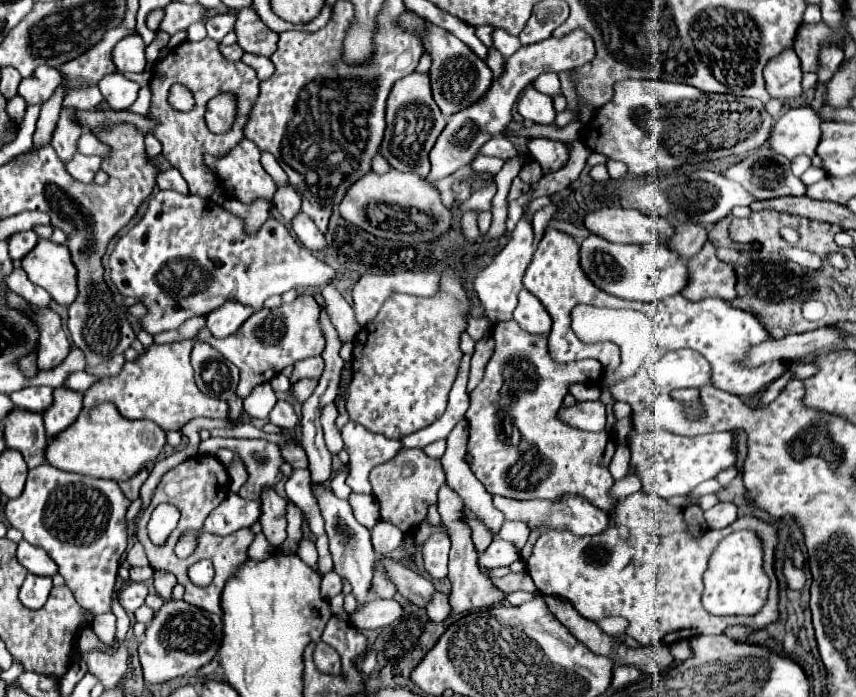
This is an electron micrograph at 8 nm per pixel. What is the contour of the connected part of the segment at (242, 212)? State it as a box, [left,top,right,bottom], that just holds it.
[222,196,270,232]

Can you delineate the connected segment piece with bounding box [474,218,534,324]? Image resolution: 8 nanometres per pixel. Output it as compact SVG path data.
M522 218L518 222L518 226L514 228L512 232L512 238L510 242L502 248L500 254L496 254L496 258L492 260L490 266L486 266L476 282L474 282L474 290L486 310L486 316L490 318L492 324L498 324L498 322L504 322L504 320L510 320L512 318L512 312L516 308L516 296L518 292L524 288L522 286L522 276L532 260L532 226L526 222L526 218Z

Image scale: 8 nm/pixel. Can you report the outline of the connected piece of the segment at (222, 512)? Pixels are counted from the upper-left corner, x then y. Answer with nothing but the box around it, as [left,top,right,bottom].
[204,494,262,536]

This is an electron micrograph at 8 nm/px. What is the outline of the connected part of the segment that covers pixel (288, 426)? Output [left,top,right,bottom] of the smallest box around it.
[270,402,300,430]

